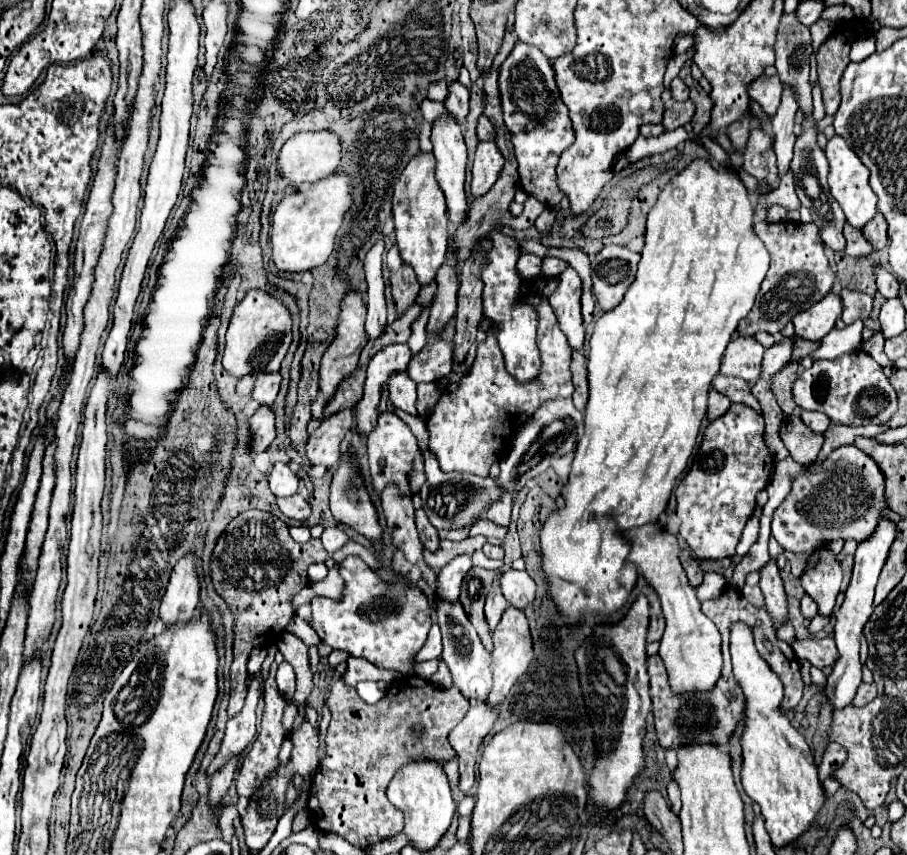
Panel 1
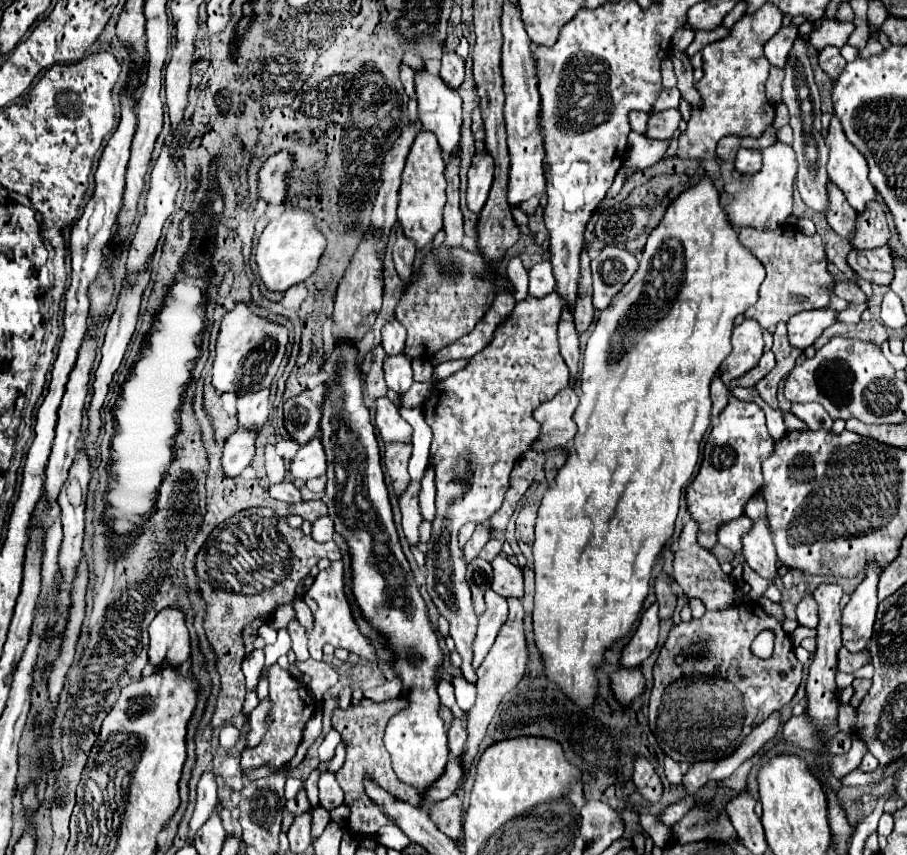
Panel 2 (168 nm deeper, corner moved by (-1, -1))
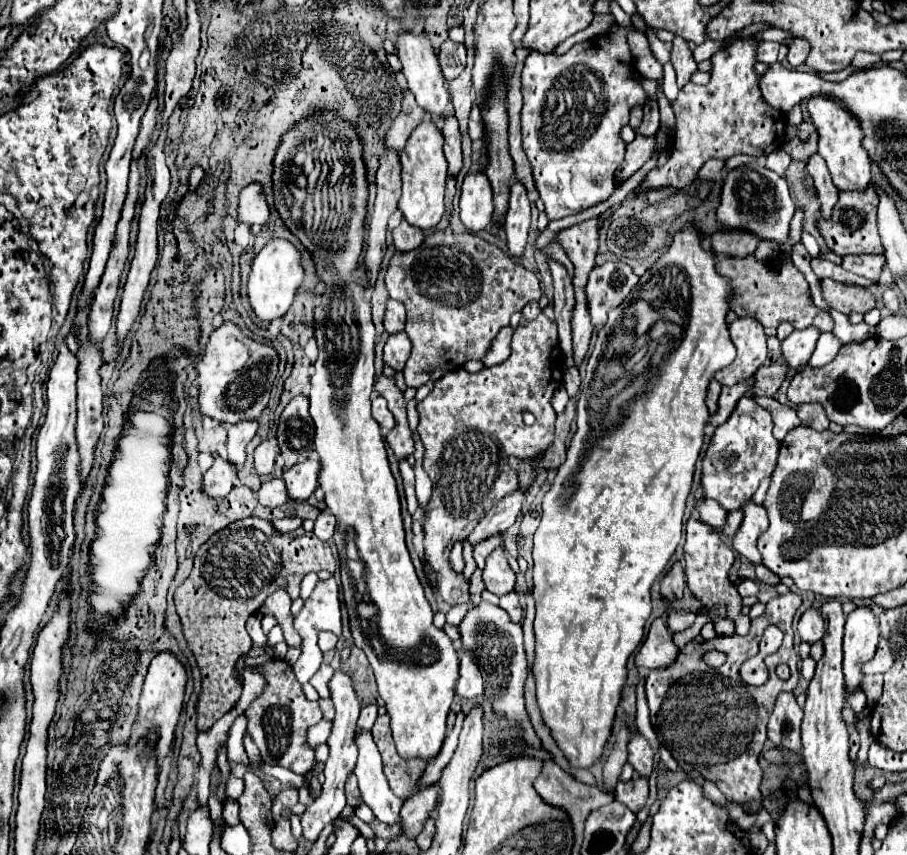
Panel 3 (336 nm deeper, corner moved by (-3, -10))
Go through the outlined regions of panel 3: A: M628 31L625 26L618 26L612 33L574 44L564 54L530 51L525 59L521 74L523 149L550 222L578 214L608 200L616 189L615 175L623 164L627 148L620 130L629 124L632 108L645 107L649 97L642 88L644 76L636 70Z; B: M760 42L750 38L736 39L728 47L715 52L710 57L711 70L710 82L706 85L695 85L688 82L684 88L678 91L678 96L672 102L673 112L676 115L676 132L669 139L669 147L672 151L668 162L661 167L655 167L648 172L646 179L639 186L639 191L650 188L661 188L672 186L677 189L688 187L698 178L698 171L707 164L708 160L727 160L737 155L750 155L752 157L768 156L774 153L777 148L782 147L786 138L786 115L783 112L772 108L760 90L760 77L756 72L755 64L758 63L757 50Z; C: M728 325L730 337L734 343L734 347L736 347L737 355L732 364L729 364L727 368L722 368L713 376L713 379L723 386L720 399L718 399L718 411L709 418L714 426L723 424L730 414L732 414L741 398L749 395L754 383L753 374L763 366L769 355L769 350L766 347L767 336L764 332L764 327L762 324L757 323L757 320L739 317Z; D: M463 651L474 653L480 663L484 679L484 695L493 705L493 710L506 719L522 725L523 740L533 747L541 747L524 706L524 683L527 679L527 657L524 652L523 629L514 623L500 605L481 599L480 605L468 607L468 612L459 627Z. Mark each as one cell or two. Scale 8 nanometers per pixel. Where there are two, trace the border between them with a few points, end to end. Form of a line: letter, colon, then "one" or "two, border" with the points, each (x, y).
A: one
B: one
C: two, border (752, 377), (737, 383), (723, 387)
D: one

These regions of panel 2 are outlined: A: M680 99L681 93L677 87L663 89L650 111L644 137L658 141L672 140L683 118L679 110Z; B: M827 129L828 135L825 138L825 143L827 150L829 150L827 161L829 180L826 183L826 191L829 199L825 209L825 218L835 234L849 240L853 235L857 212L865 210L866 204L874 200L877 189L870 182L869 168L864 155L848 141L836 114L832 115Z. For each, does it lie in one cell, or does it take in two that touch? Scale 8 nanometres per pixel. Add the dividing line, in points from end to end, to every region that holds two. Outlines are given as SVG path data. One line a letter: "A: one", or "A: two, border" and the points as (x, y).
A: two, border (678, 108), (665, 108), (650, 114)
B: two, border (829, 180), (844, 195), (857, 211)

